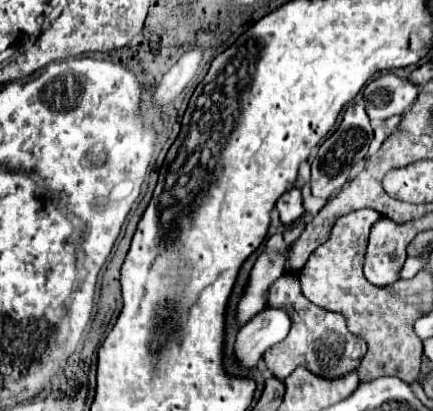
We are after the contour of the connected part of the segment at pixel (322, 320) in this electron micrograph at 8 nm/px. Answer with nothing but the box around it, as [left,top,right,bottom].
[263,273,367,379]

